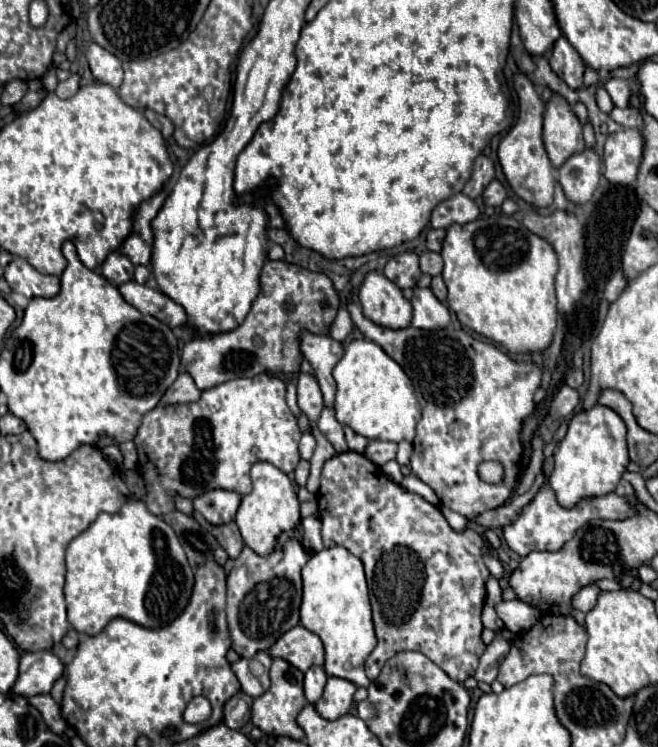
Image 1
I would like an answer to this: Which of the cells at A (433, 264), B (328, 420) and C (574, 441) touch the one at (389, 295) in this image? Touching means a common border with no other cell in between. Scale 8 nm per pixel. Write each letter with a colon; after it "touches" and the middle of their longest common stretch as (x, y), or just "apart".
A: apart
B: apart
C: apart

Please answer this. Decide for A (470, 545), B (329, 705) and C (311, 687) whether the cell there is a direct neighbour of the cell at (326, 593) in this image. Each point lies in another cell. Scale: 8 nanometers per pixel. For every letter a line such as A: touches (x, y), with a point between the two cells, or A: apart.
A: touches (369, 600)
B: touches (345, 678)
C: touches (325, 670)

